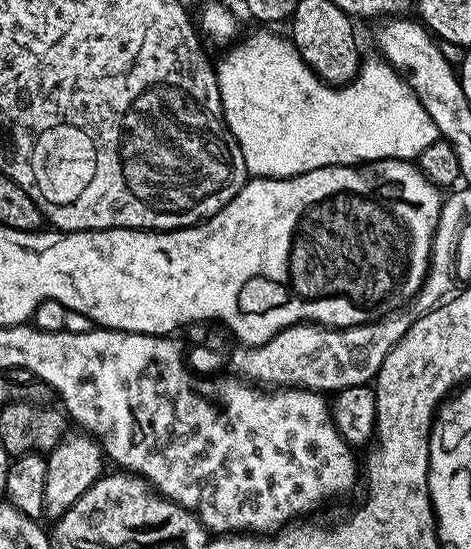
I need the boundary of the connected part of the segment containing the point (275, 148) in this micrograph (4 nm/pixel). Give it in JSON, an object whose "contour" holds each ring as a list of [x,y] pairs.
{"contour":[[[257,28],[254,34],[249,34],[245,39],[242,37],[236,44],[230,45],[225,54],[225,59],[216,63],[217,83],[221,93],[221,103],[225,113],[225,124],[235,136],[239,148],[245,157],[245,169],[250,175],[258,178],[293,178],[296,174],[305,174],[309,170],[318,170],[324,166],[357,166],[377,162],[380,158],[403,158],[406,160],[416,159],[432,142],[438,141],[437,126],[431,120],[431,116],[423,108],[423,104],[416,98],[415,92],[408,86],[405,79],[397,73],[386,61],[380,57],[366,57],[357,67],[357,74],[351,82],[345,86],[328,86],[314,74],[313,70],[299,56],[299,52],[293,47],[288,37],[280,38],[272,34],[272,29]]]}

